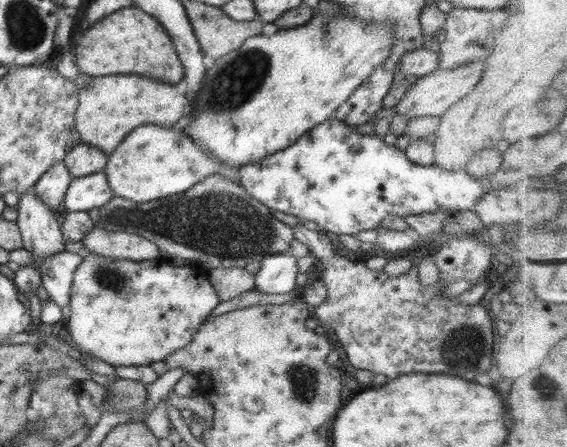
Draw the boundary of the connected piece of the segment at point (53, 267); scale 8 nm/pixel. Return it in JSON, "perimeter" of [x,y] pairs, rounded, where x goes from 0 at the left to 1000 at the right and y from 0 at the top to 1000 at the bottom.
{"perimeter":[[[118,559],[90,570],[83,579],[69,579],[72,633],[86,667],[104,687],[118,687],[125,667],[129,615],[146,584],[146,566],[127,566]]]}

